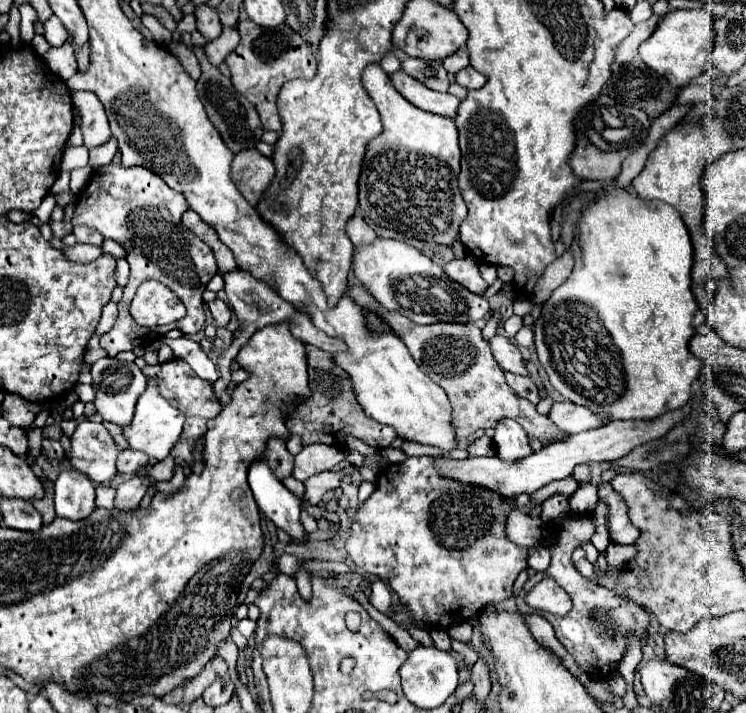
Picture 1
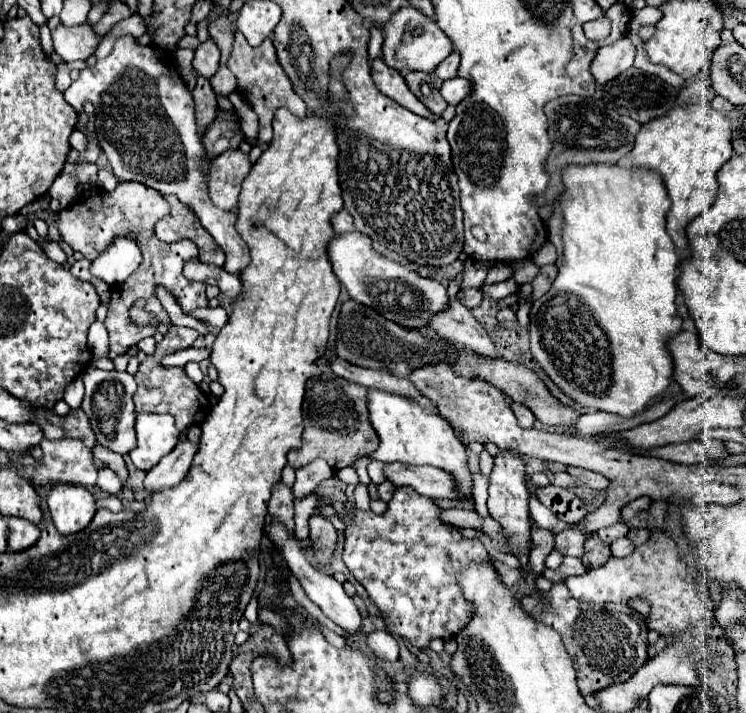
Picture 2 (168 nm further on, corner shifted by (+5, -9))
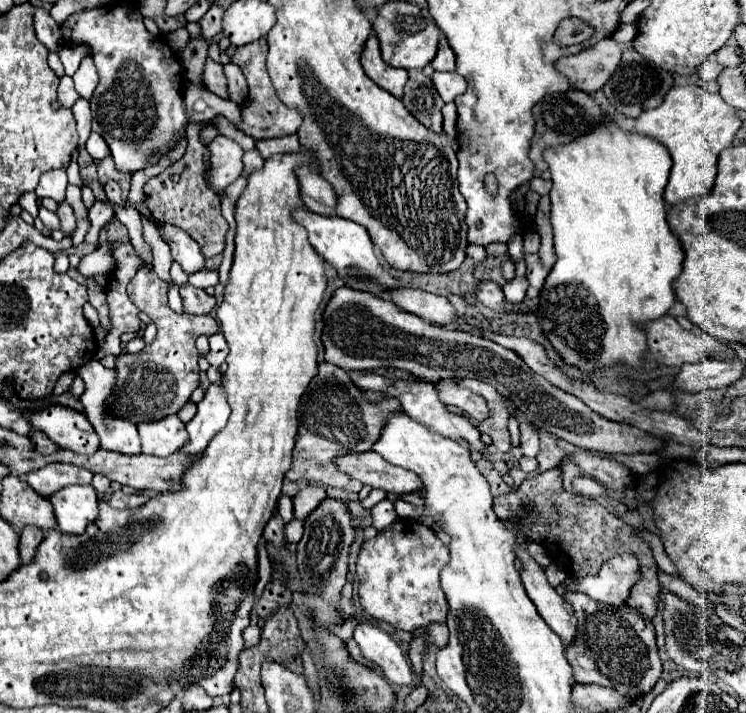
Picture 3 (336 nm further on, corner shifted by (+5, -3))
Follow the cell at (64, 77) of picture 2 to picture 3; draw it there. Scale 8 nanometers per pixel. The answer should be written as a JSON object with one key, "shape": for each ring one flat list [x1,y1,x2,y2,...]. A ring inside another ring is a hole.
{"shape":[[63,75,61,77,61,83,59,83,59,105,65,105,65,107,73,107,73,103,79,99,75,87,73,87,73,79]]}

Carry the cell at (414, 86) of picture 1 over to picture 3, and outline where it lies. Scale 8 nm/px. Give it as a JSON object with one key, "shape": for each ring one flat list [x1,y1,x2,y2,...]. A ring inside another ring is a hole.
{"shape":[[371,35,365,43,361,63,363,63,363,69,365,69,367,77,371,77,379,87,383,87,385,91,389,91,391,95,395,95,399,99,403,97,407,71,391,67,383,61,381,51,379,51,379,41,375,39,375,35]]}

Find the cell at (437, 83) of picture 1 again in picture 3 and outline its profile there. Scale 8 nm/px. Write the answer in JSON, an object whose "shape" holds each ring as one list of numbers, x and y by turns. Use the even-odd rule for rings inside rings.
{"shape":[[409,69,403,103,421,123,425,123,435,133,441,133,441,107,445,103,437,93,433,81,417,69]]}

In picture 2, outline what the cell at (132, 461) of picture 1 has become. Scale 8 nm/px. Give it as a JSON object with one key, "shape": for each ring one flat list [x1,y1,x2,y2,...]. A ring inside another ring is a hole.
{"shape":[[101,469,99,471,99,479,97,479,97,487,101,489,101,491,105,491,105,493,109,493,109,495,115,495,115,493,119,493,121,491,121,481,119,481,119,477,115,475,115,471,111,471,111,469]]}

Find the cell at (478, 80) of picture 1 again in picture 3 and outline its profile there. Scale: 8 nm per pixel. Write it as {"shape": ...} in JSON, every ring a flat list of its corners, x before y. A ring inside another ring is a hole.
{"shape":[[433,73,433,83,435,83,435,89,439,91,439,95,443,97,445,103,453,101,457,95,465,93,467,89,467,81,459,75,459,73]]}

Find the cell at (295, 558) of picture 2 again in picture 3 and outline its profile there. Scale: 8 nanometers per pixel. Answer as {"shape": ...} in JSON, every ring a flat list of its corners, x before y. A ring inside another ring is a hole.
{"shape":[[357,623,353,639,357,641,363,657,373,661,391,683,407,687,411,685,413,671,407,663,407,657,403,655,403,649,389,633,375,625]]}

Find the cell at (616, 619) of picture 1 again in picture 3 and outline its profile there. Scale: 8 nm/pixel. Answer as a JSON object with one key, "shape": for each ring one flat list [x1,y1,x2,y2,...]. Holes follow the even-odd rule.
{"shape":[[563,593,563,599,573,605,577,617,575,641,565,649,575,681,607,685,627,697,649,693,661,675,653,623,645,621,645,617,629,609,629,605,601,605,583,593]]}

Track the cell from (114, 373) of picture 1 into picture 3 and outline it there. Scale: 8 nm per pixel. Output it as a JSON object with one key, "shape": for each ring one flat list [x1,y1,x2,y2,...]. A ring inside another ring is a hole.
{"shape":[[89,361,87,365,83,365,81,369,77,369,77,375,85,381,85,393,81,395,81,405,85,409,87,419,91,421,91,425,95,427,99,439,101,439,101,449,107,451,117,451,117,453,125,453,125,455,137,455,141,453,141,441,137,435,137,427,131,421,125,421,123,417,115,417,107,411,105,407,105,399,113,393,115,389,115,381,117,381,117,371,115,369,107,369,101,365,101,361]]}

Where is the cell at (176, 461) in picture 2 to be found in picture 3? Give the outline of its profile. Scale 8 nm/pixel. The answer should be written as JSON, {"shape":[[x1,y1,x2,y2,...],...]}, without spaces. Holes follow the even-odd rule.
{"shape":[[209,385,201,403,197,403,197,415,187,423,189,441,177,449,183,455,201,455,209,441,227,425,229,405,225,401,225,393,217,385]]}

